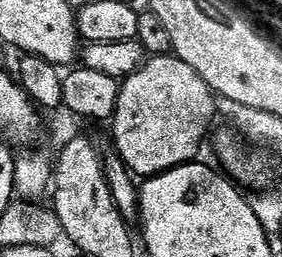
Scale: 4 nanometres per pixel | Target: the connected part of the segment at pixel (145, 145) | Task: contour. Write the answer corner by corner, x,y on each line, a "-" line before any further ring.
176,55
150,56
141,69
135,71
135,75
124,78
120,86
119,103
111,118
112,144
130,173
141,179
148,179
180,165
196,162
200,158
197,156
201,153
201,144
204,143
205,136
207,141
214,128
213,117
217,113
217,102
213,90
194,69
187,67
187,63
180,61

